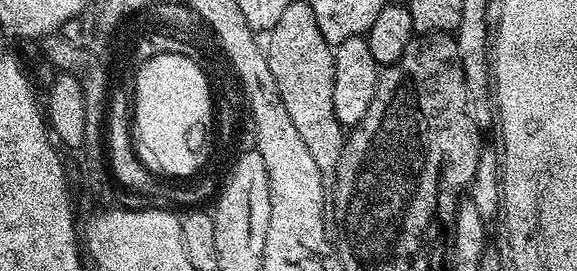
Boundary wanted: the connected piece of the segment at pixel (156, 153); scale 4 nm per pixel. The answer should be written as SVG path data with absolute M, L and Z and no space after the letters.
M157 55L136 70L137 103L135 99L131 107L135 139L140 150L145 150L169 175L198 174L196 171L205 163L209 126L215 123L215 116L209 111L209 99L205 99L211 82L195 60L188 55Z

